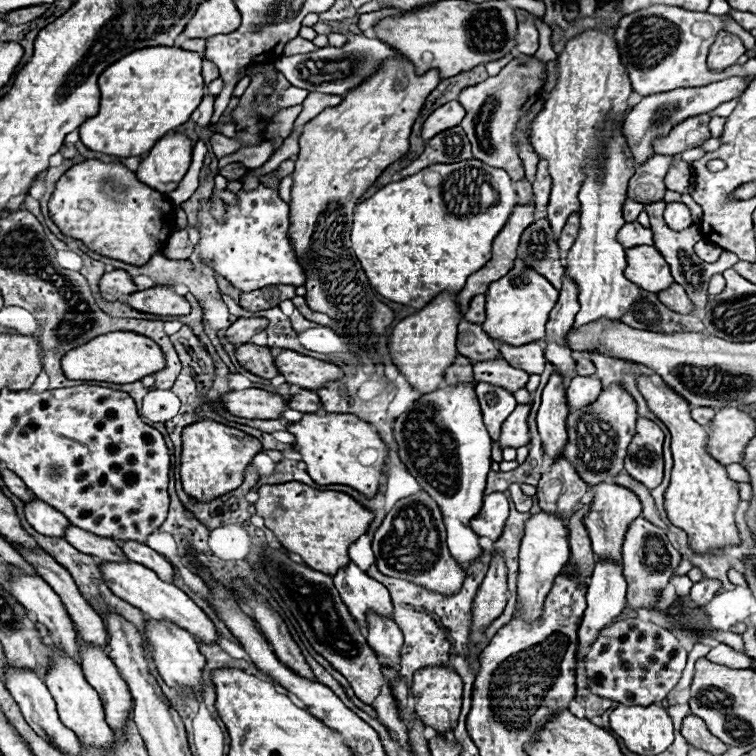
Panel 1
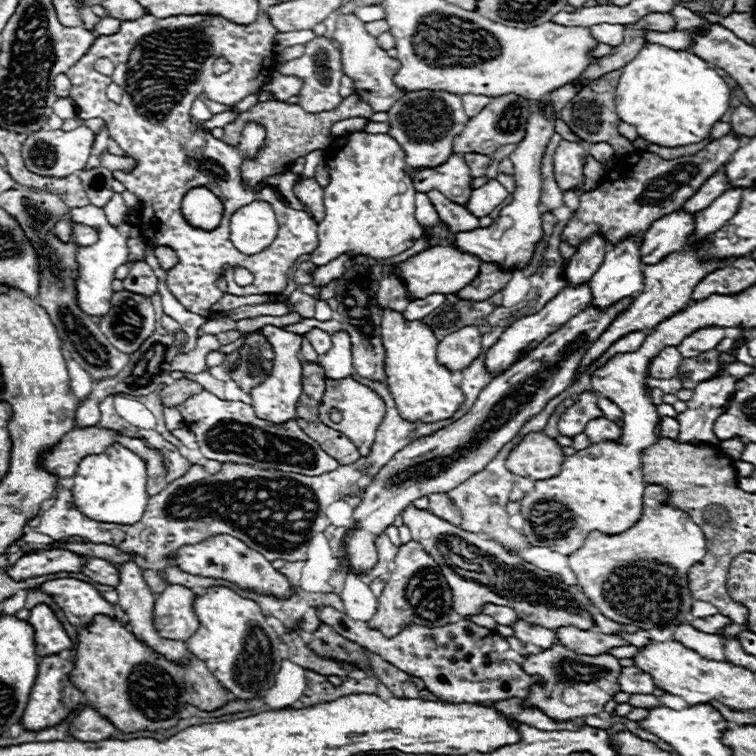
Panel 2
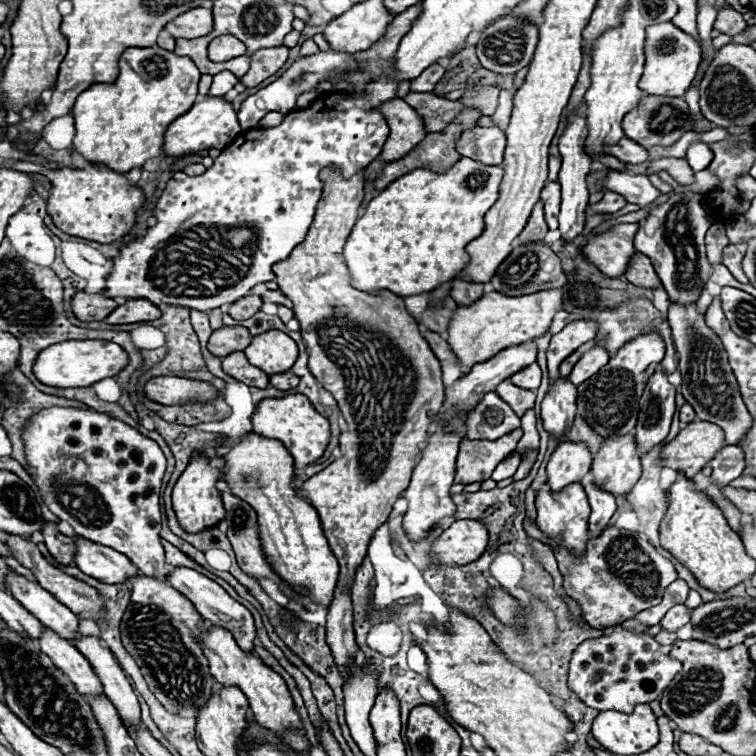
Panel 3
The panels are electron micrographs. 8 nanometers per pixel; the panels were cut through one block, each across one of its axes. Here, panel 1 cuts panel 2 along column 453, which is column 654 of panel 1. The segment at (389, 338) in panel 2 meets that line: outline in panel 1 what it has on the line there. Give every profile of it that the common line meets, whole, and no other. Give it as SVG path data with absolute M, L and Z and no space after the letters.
M640 374L636 378L636 384L638 384L638 390L640 394L646 398L646 404L648 404L648 410L656 414L658 420L664 422L664 426L670 430L672 434L672 456L674 456L674 468L672 468L672 480L670 480L670 488L666 490L664 494L664 508L668 512L668 520L682 528L686 534L688 534L688 546L694 550L694 552L710 552L714 548L722 548L722 546L732 546L732 544L740 544L740 536L738 536L738 530L736 530L736 524L734 524L734 508L738 504L738 486L732 478L728 478L728 472L726 472L726 466L722 466L718 460L714 460L708 452L708 432L692 420L690 416L690 404L686 402L684 396L680 396L678 392L674 392L668 384L662 388L658 384L652 382L652 376L648 374Z

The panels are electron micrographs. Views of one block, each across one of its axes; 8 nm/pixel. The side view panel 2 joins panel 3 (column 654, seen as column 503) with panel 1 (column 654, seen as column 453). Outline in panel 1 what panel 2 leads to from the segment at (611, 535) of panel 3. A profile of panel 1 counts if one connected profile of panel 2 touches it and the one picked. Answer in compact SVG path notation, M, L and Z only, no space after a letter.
M638 518L630 524L626 532L624 546L622 546L622 560L624 560L624 576L628 582L628 606L630 608L654 608L656 594L668 584L674 568L680 562L680 552L668 542L666 532L646 518Z

